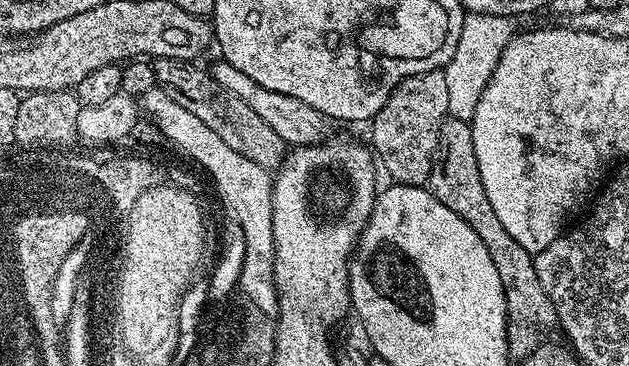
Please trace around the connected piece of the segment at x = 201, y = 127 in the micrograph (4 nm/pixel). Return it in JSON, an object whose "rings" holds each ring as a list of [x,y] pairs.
{"rings":[[[153,90],[141,97],[146,118],[160,127],[168,144],[176,143],[179,151],[192,162],[202,167],[204,172],[214,171],[216,192],[222,210],[228,211],[230,218],[239,223],[245,237],[245,259],[241,266],[238,294],[244,295],[261,313],[275,317],[279,314],[279,294],[275,288],[275,242],[273,241],[273,175],[257,161],[241,157],[234,149],[229,149],[201,117],[193,117],[177,101],[172,101],[161,90]]]}

